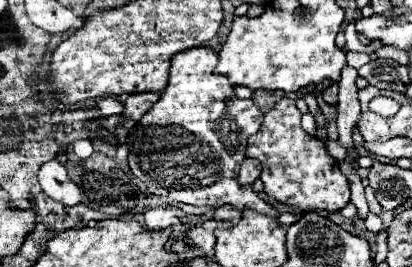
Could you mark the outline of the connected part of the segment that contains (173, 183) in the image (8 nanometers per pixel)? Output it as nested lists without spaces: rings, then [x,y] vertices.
[[[202,46],[178,52],[172,58],[170,82],[166,90],[160,94],[160,100],[152,106],[152,110],[146,112],[142,120],[130,130],[128,136],[130,170],[136,178],[140,178],[148,186],[150,194],[156,196],[168,196],[176,202],[192,206],[220,208],[224,204],[230,204],[238,210],[252,208],[256,212],[264,212],[276,218],[274,208],[270,208],[264,200],[260,200],[258,194],[252,190],[252,186],[242,188],[238,184],[238,170],[242,160],[246,158],[246,140],[248,136],[260,130],[262,112],[254,106],[252,100],[240,100],[234,96],[234,88],[230,86],[226,76],[214,74],[216,64],[218,64],[216,52]]]

